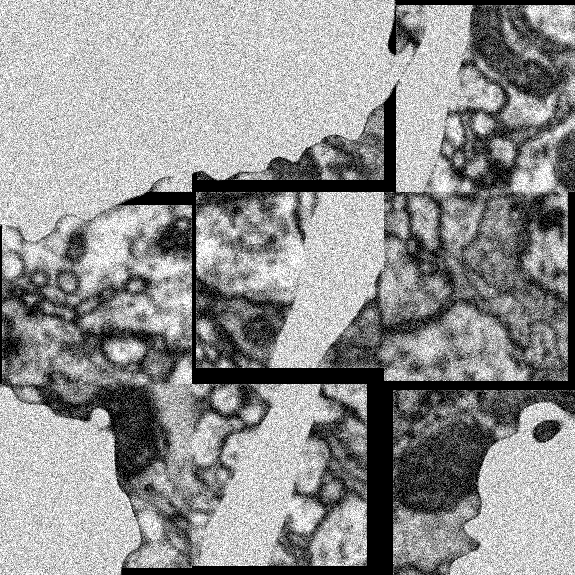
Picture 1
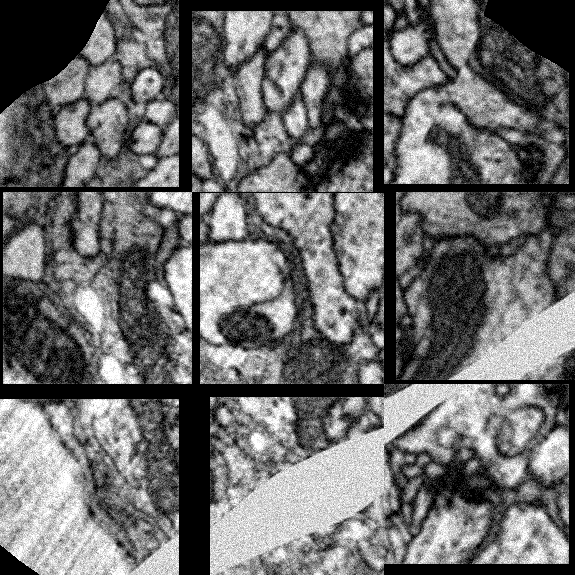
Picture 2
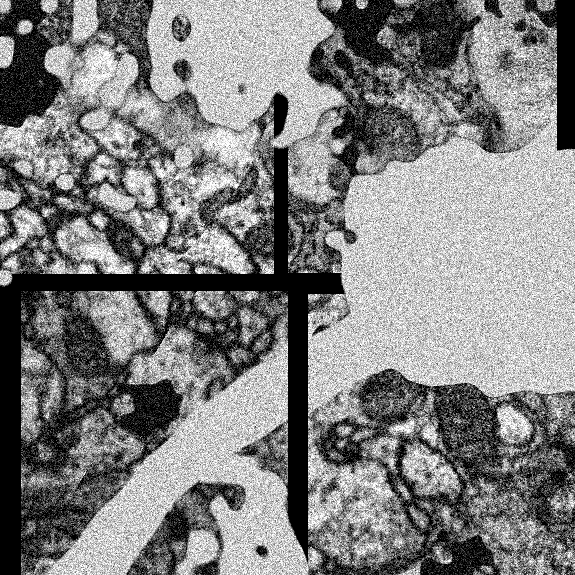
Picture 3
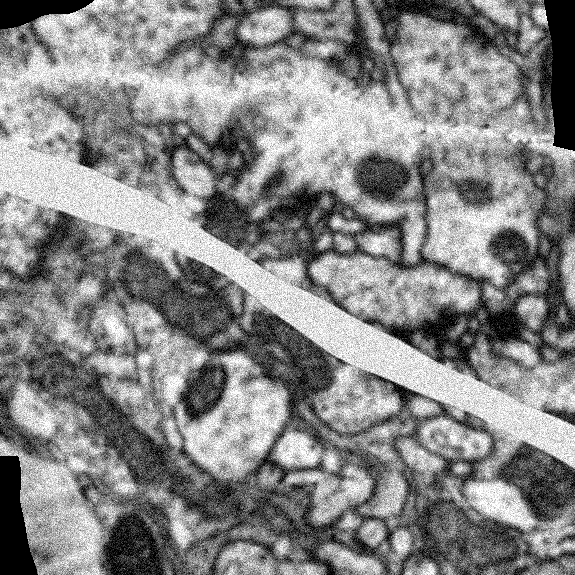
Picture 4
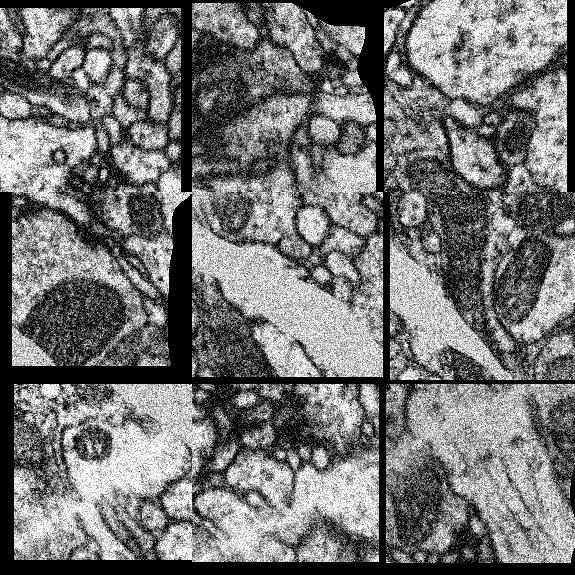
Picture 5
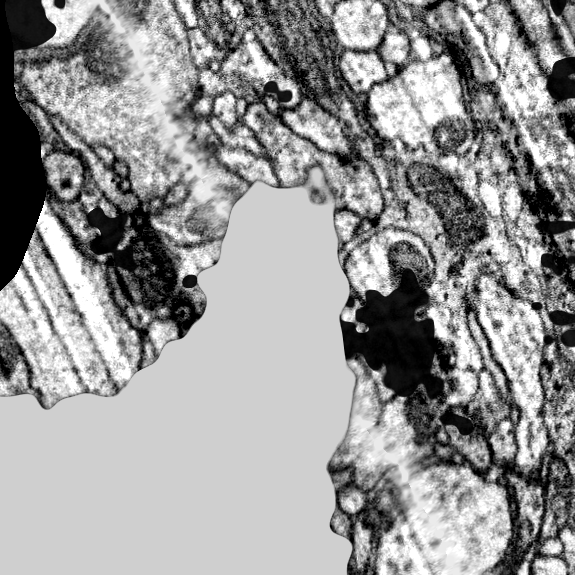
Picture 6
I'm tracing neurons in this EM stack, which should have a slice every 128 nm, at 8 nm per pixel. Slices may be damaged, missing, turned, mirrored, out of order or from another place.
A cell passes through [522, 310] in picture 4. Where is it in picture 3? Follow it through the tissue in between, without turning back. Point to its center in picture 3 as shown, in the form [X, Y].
[27, 223]

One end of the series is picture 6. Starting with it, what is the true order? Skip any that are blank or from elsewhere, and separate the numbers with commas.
6, 5, 3, 1, 4, 2

